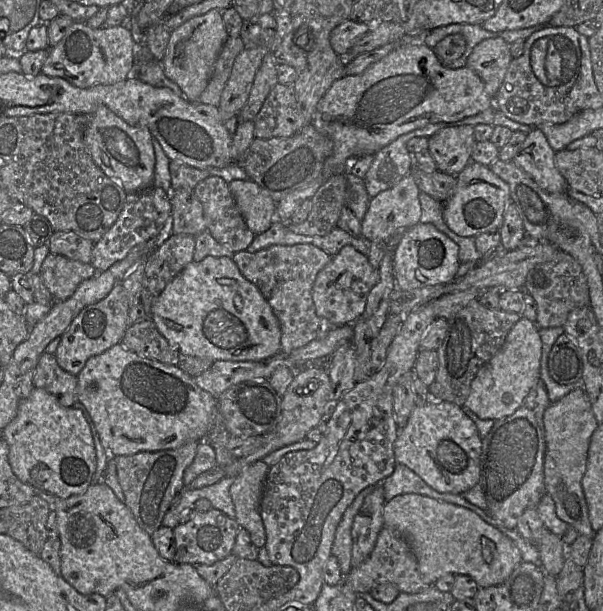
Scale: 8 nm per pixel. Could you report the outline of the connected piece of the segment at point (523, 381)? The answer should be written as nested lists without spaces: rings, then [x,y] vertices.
[[[521,317],[508,333],[501,349],[476,374],[464,406],[481,419],[498,420],[512,415],[540,380],[541,353],[539,327]]]

